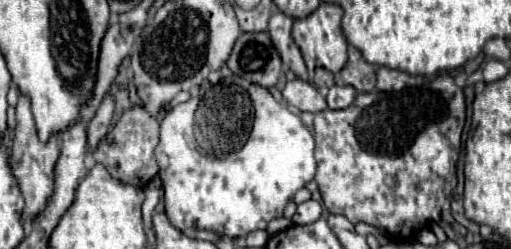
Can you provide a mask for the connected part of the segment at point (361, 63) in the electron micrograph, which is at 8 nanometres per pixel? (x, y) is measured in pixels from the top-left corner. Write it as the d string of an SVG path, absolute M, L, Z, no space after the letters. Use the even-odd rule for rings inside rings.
M349 45L347 65L335 75L337 85L353 85L359 93L375 89L375 67L367 63L361 53Z

